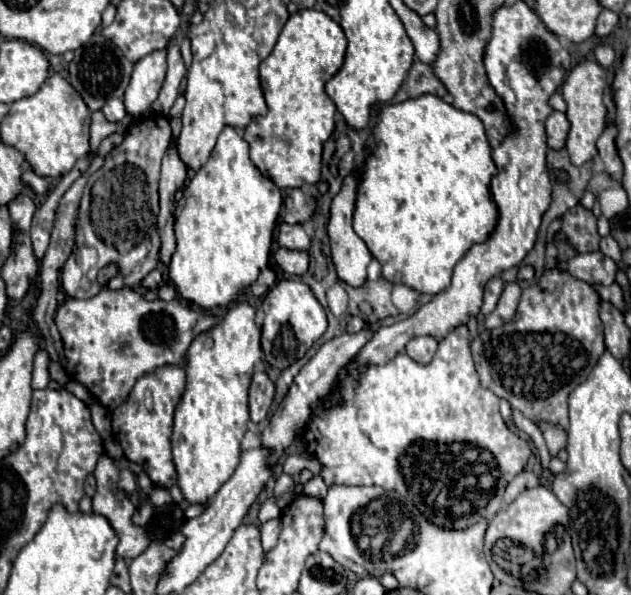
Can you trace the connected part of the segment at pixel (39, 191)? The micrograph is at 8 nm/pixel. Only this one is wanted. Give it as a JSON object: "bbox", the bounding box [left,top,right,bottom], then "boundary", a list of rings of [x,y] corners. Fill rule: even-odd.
{"bbox":[21,170,49,196],"boundary":[[[25,170],[23,176],[21,176],[21,180],[23,180],[23,184],[25,184],[33,194],[37,194],[37,196],[45,196],[45,192],[49,190],[49,182],[47,182],[45,178],[37,176],[33,170]]]}

